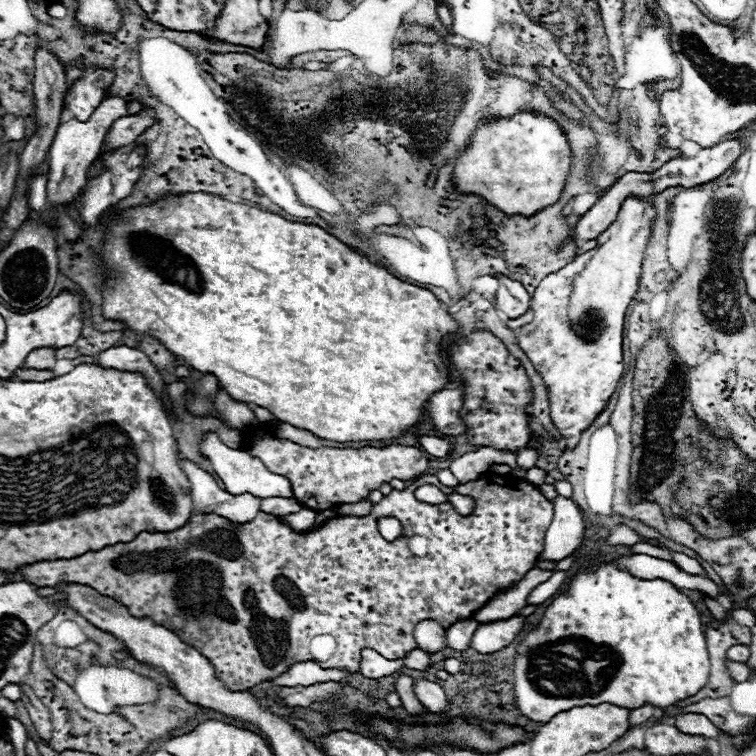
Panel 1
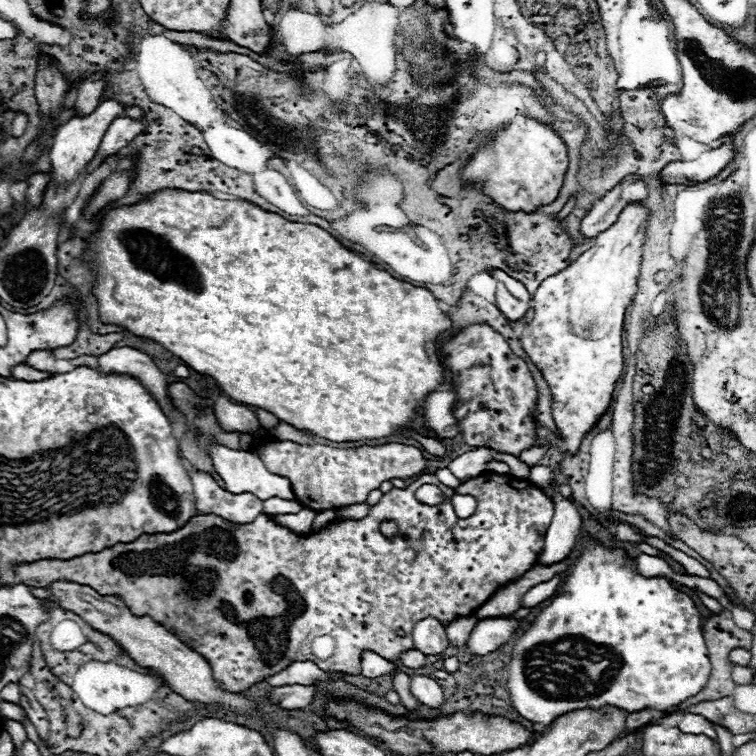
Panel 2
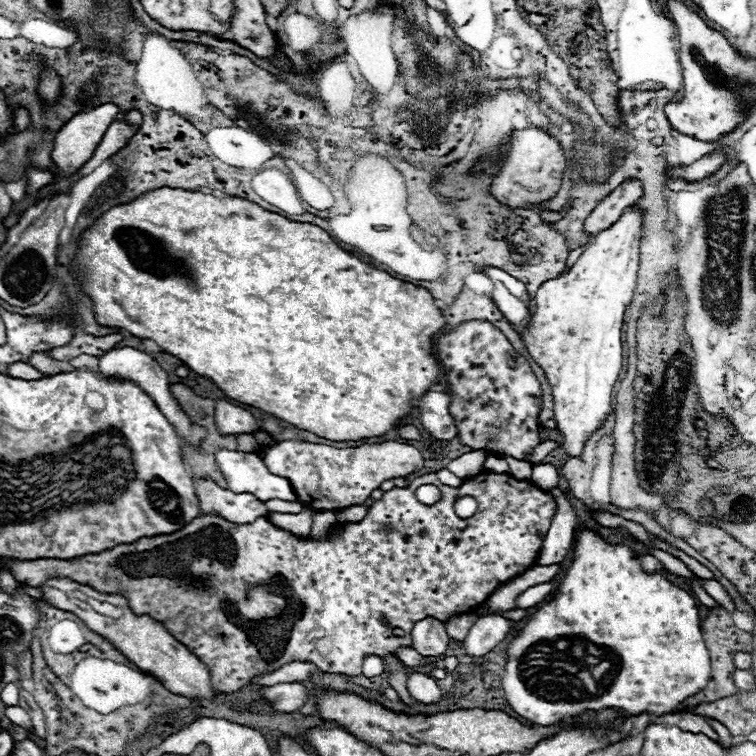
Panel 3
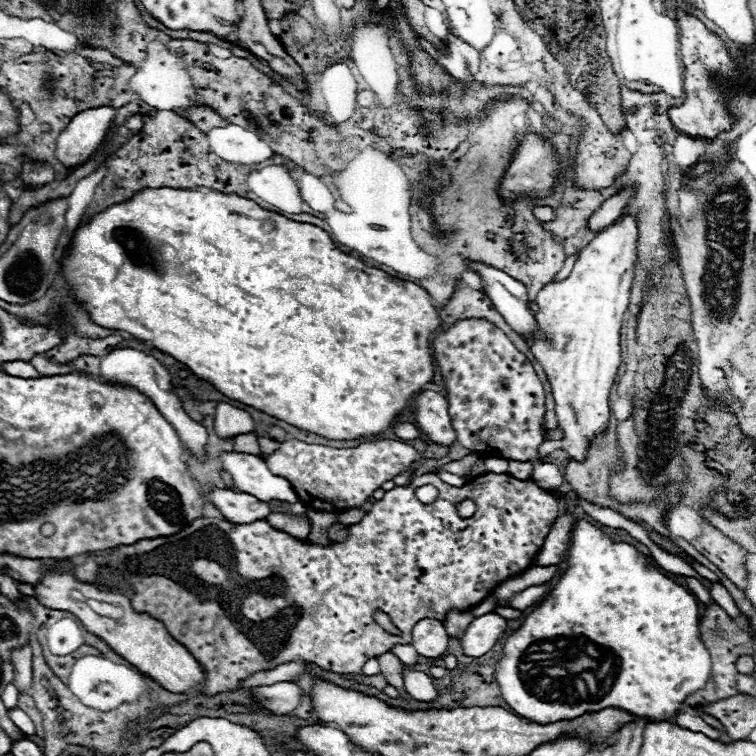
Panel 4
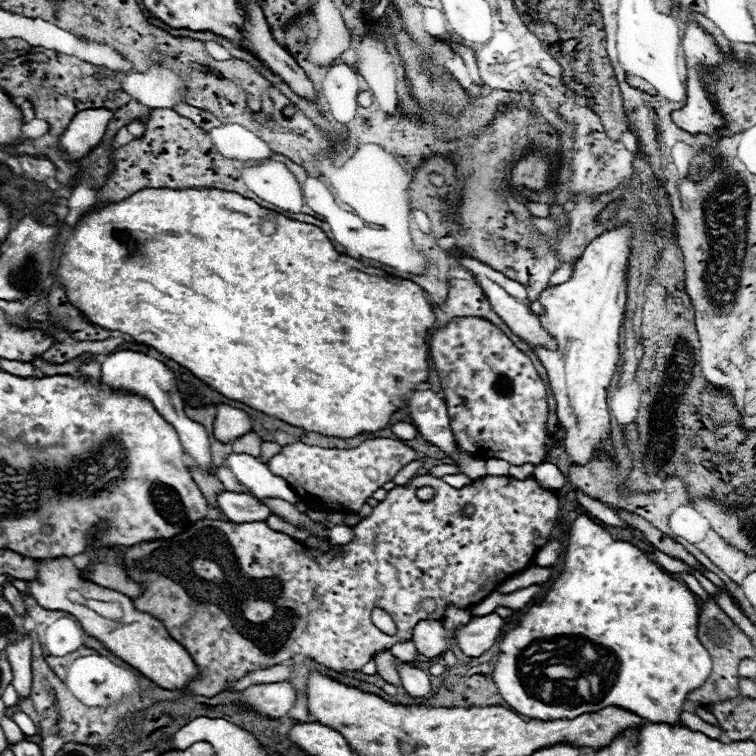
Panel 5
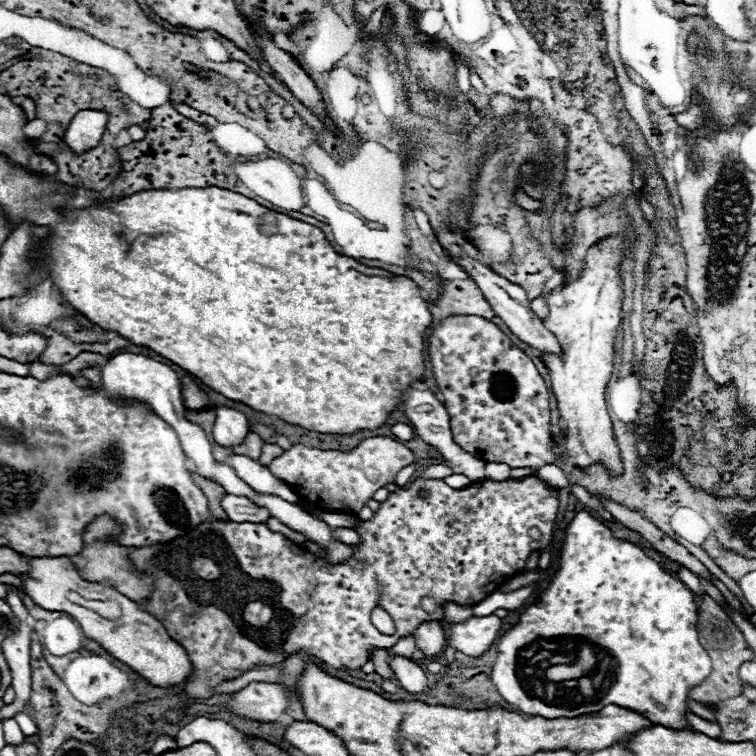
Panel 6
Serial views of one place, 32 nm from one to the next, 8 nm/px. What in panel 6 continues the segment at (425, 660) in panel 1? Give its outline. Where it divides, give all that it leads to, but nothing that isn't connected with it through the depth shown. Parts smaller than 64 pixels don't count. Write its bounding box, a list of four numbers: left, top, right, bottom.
[392,636,416,658]

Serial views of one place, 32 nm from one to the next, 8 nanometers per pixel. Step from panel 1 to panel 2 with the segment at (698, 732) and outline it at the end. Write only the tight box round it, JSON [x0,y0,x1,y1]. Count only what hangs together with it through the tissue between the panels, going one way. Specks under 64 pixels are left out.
[678,714,716,740]

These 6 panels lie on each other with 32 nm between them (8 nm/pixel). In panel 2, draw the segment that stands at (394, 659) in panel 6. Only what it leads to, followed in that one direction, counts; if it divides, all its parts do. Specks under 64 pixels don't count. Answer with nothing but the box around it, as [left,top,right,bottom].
[410,676,444,708]

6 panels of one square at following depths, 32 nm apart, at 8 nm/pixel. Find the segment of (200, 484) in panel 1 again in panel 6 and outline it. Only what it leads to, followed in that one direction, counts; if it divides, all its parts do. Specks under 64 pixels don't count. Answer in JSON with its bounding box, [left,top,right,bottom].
[222,494,270,524]

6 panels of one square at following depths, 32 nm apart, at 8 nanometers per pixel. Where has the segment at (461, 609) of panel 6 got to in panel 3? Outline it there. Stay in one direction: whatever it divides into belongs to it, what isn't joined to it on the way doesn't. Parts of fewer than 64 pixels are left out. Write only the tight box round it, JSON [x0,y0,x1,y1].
[444,614,476,642]

